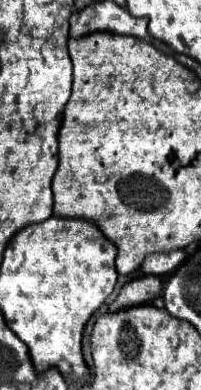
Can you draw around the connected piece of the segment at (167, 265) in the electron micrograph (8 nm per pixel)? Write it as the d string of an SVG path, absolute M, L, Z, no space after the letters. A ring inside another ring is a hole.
M173 250L169 254L149 254L141 266L143 274L155 274L155 276L165 276L171 274L183 260L185 260L185 250Z

